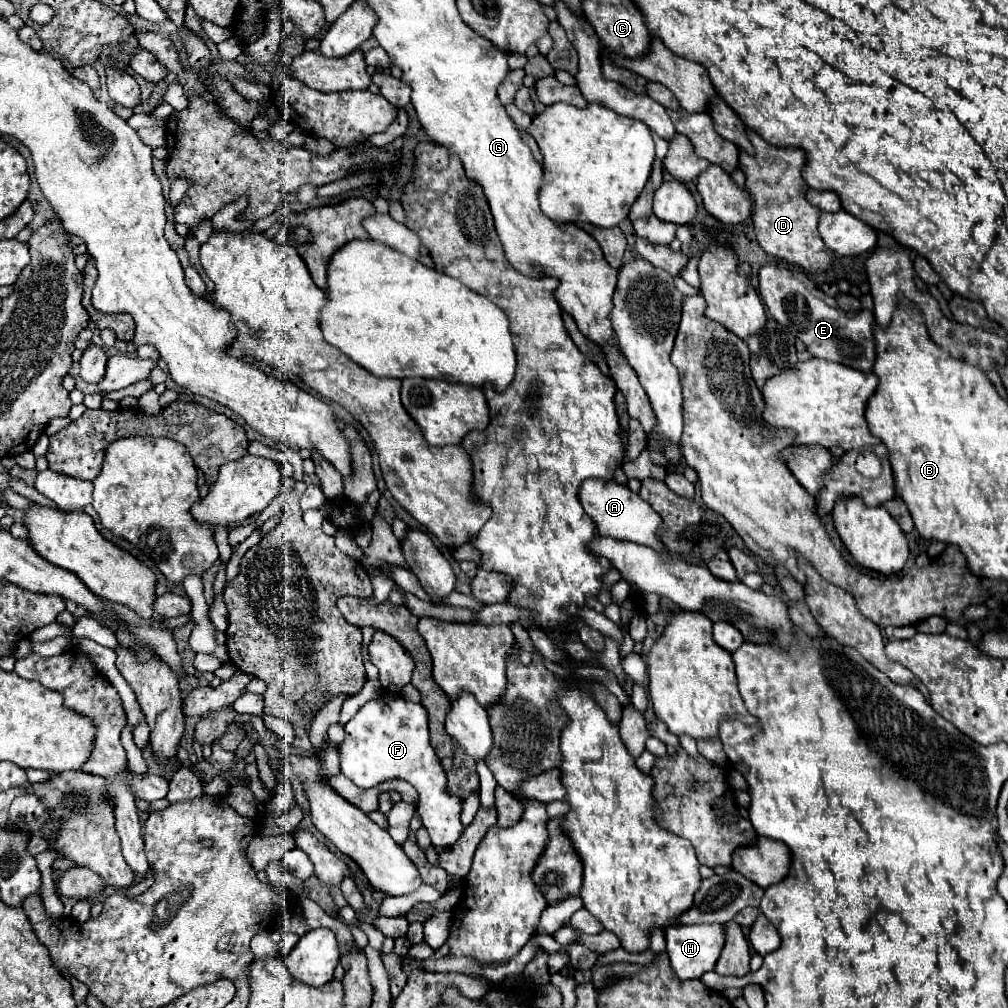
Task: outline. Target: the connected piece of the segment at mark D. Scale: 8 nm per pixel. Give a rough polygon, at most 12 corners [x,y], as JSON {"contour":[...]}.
{"contour":[[749,133],[739,153],[761,249],[807,273],[833,269],[801,169],[807,155]]}

